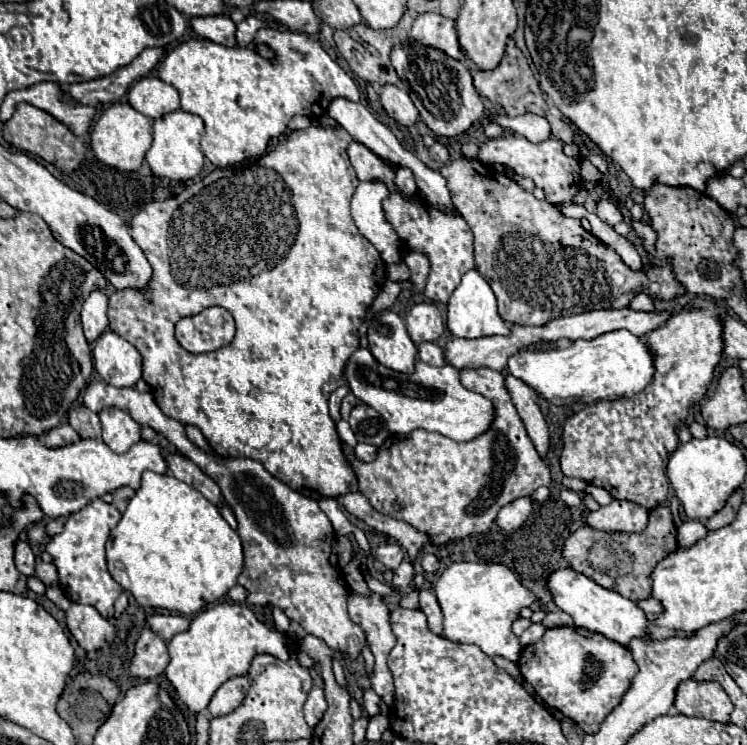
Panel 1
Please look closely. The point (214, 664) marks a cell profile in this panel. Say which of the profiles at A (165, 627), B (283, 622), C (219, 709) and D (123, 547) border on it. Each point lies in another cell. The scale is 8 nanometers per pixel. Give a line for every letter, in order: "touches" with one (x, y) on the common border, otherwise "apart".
A: touches (182, 631)
B: touches (279, 630)
C: touches (221, 685)
D: touches (208, 605)

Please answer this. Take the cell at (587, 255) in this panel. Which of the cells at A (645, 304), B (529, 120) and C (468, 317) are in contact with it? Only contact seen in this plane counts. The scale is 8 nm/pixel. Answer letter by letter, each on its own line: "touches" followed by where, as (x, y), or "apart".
A: touches (640, 293)
B: apart
C: touches (494, 294)

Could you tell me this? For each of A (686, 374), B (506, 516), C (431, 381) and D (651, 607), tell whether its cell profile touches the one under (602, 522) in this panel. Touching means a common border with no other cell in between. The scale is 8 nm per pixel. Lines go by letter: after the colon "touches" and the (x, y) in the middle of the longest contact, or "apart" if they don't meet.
A: touches (634, 502)
B: apart
C: apart
D: apart

